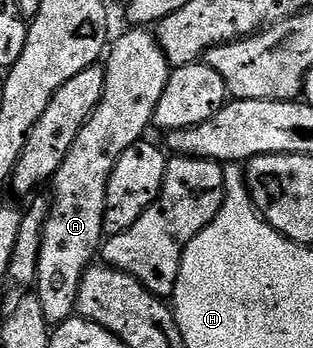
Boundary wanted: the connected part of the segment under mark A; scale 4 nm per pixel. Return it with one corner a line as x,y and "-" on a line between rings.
132,26
127,29
129,32
124,32
120,37
113,39
110,44
110,51
107,53
106,61
103,65
104,73
106,74
106,86
102,98
98,102
98,106
94,110
94,114
90,114
90,118
86,122
86,126
82,126
82,130
78,130
78,138
74,138
74,146
70,150
70,154
66,154
66,162
62,162
62,166
56,171
56,175
50,181
52,187
52,200
50,199
50,211
48,221
44,224
44,233
42,234
42,246
38,254
38,274
36,275
36,283
34,285
34,295
42,302
42,314
46,314
46,322
49,326
55,326
66,322
71,316
77,315
78,309
78,290
82,278
86,274
88,268
93,267
95,258
101,251
102,245
106,239
104,234
104,211
106,210
106,186
110,182
110,174
114,174
114,166
118,162
118,158
122,158
122,154
126,154
126,150
130,150
130,146
134,146
139,140
145,139
147,128
153,127
152,115
158,106
158,98
162,98
162,90
166,90
166,82
168,81
168,73
170,65
168,59
164,56
164,51
160,49
160,43
156,40
155,35
147,27

